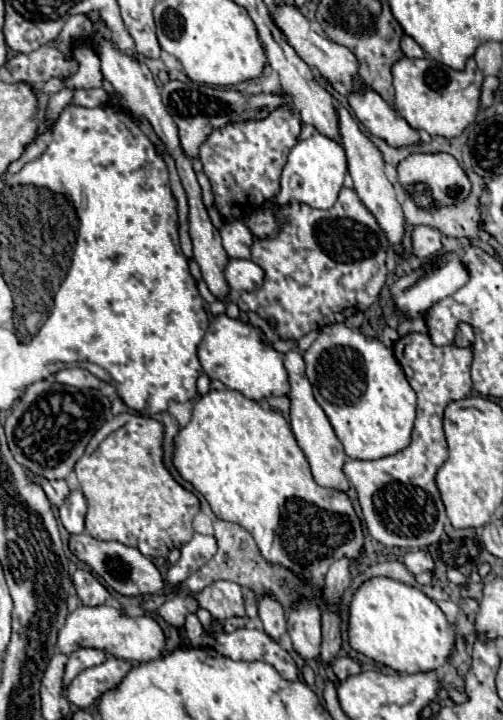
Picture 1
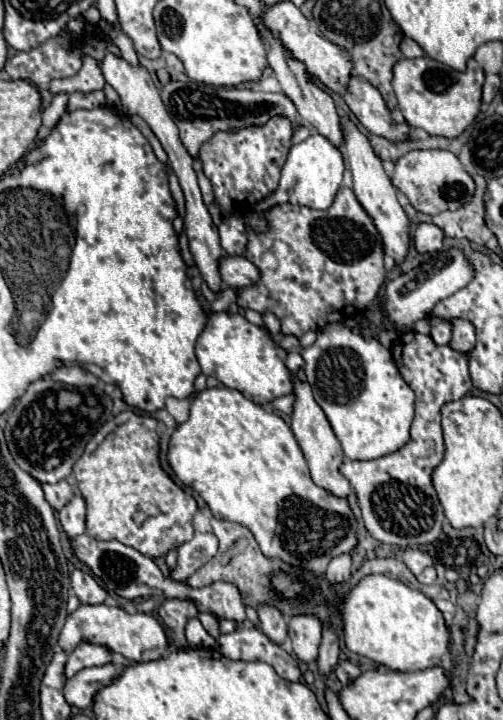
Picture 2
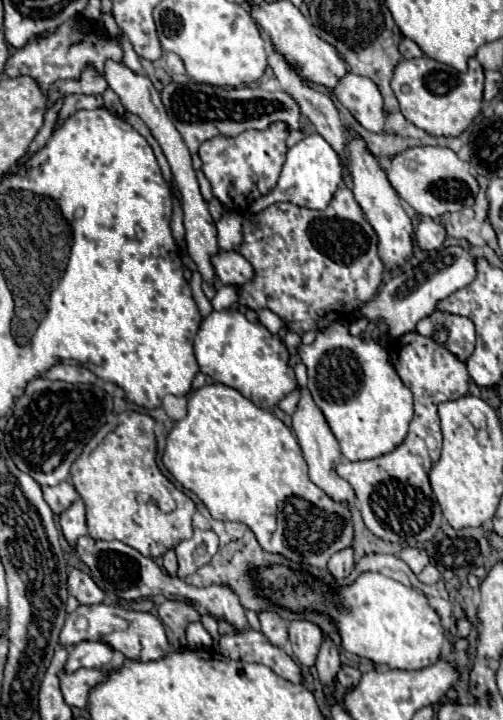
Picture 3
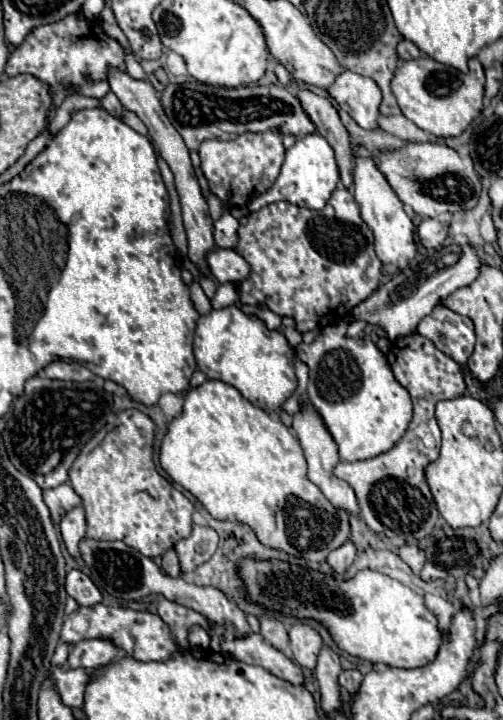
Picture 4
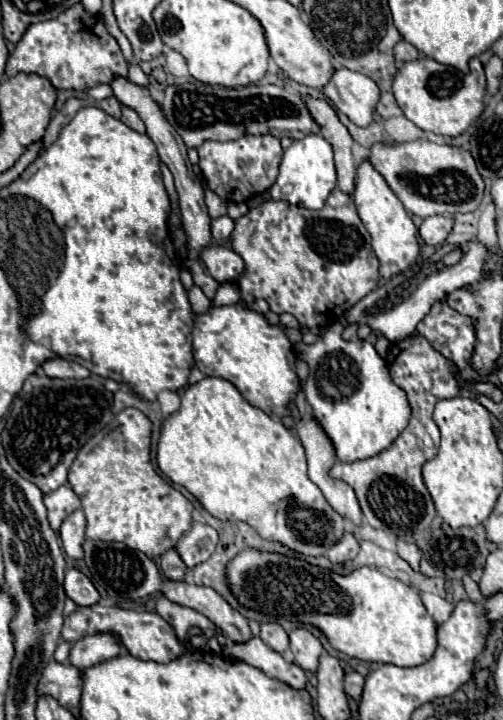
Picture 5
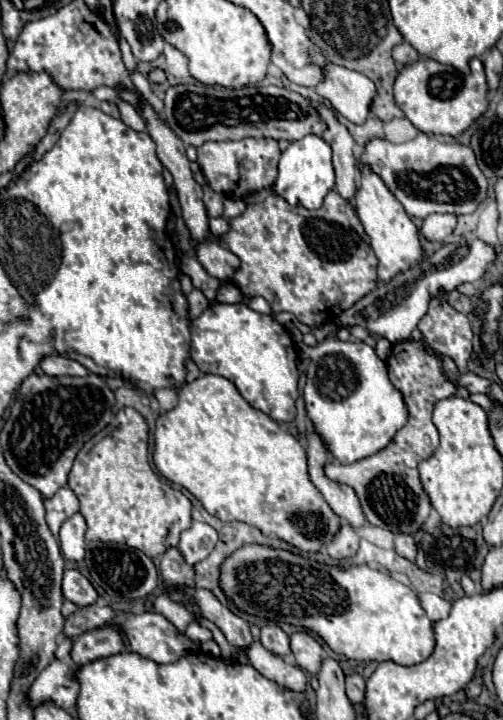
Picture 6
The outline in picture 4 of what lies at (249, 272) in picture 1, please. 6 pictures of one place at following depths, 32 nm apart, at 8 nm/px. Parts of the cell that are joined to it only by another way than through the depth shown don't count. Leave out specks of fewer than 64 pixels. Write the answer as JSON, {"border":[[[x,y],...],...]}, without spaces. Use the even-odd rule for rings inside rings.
{"border":[[[218,246],[206,254],[206,264],[210,268],[212,278],[220,284],[224,282],[240,284],[240,280],[244,280],[250,272],[246,260],[236,250],[218,248]]]}

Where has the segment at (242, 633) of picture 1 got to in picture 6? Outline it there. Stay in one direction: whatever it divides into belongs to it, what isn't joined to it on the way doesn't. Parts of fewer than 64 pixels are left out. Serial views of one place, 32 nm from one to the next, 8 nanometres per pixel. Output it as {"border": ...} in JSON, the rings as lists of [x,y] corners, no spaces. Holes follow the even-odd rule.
{"border":[[[254,642],[248,648],[248,658],[250,664],[268,680],[280,684],[282,688],[288,688],[292,692],[304,692],[308,678],[304,674],[302,668],[292,666],[288,662],[284,662],[280,656],[268,652],[260,642]]]}

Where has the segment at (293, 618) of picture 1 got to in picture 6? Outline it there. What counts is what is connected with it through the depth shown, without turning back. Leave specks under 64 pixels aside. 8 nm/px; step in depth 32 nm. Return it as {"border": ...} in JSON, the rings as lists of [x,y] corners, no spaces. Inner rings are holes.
{"border":[[[298,632],[290,636],[290,648],[292,654],[296,658],[296,664],[310,672],[310,674],[318,674],[320,672],[320,664],[324,658],[324,650],[318,644],[318,640],[306,632]]]}

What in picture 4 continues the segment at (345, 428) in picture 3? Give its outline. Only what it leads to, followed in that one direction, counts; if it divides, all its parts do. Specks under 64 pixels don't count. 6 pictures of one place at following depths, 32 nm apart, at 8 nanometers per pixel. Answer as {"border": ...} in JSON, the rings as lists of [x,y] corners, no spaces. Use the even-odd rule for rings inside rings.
{"border":[[[346,324],[324,328],[312,344],[298,344],[296,356],[308,364],[308,402],[320,414],[326,430],[338,444],[346,462],[358,462],[388,452],[406,432],[412,420],[410,394],[394,380],[386,356],[368,338],[346,338]]]}

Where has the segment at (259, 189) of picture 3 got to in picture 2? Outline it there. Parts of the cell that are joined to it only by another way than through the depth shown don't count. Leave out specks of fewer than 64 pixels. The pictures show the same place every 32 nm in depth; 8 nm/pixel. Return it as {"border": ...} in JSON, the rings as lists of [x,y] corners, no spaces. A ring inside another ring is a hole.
{"border":[[[272,118],[262,128],[244,128],[238,132],[216,132],[200,148],[200,160],[204,164],[204,174],[212,184],[216,202],[222,214],[248,212],[256,202],[266,198],[278,188],[280,170],[290,150],[294,126],[286,118]]]}

